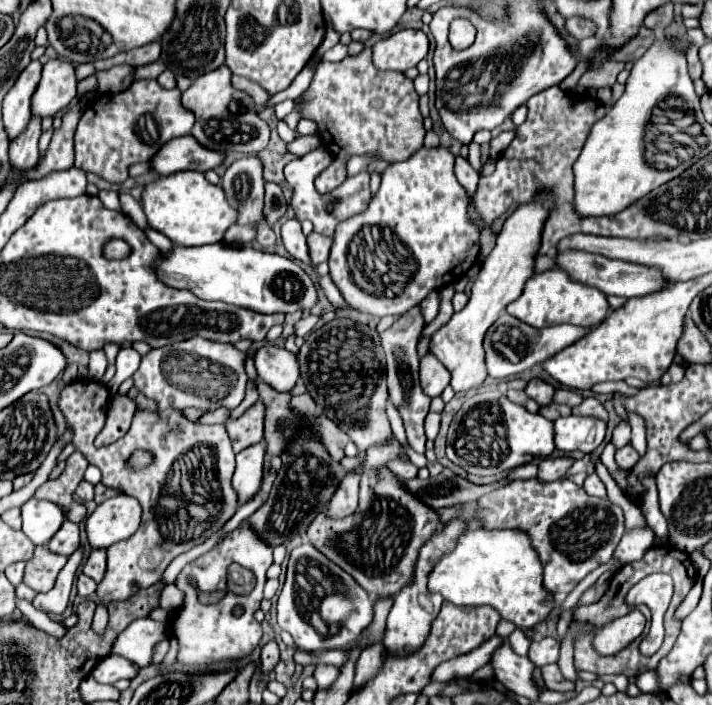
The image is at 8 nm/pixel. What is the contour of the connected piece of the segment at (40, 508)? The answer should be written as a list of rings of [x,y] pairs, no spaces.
[[[32,497],[22,505],[22,531],[34,545],[46,545],[62,521],[62,509],[52,501]]]

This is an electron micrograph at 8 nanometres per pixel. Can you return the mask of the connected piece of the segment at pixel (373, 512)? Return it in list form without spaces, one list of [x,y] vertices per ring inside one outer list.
[[[396,439],[382,447],[370,447],[366,451],[366,467],[360,481],[360,503],[356,515],[346,519],[328,519],[326,511],[322,511],[308,527],[310,543],[338,567],[350,573],[372,597],[396,595],[404,585],[408,585],[418,549],[432,533],[444,527],[430,507],[412,497],[402,483],[398,483],[400,479],[384,469],[384,463],[394,457],[406,459]]]

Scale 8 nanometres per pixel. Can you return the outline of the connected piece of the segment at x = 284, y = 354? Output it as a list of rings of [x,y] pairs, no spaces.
[[[278,345],[260,347],[254,353],[254,365],[258,379],[268,383],[276,391],[290,391],[300,377],[296,355]]]

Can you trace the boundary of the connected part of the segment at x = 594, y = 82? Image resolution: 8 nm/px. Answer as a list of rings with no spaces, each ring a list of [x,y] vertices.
[[[606,61],[604,63],[604,67],[600,67],[600,69],[592,69],[592,71],[586,71],[582,77],[580,77],[580,81],[578,81],[578,85],[576,85],[576,91],[578,93],[584,93],[588,87],[596,87],[596,89],[600,89],[600,87],[612,87],[614,83],[616,83],[616,77],[618,77],[618,73],[624,69],[624,63],[618,63],[618,61]]]

